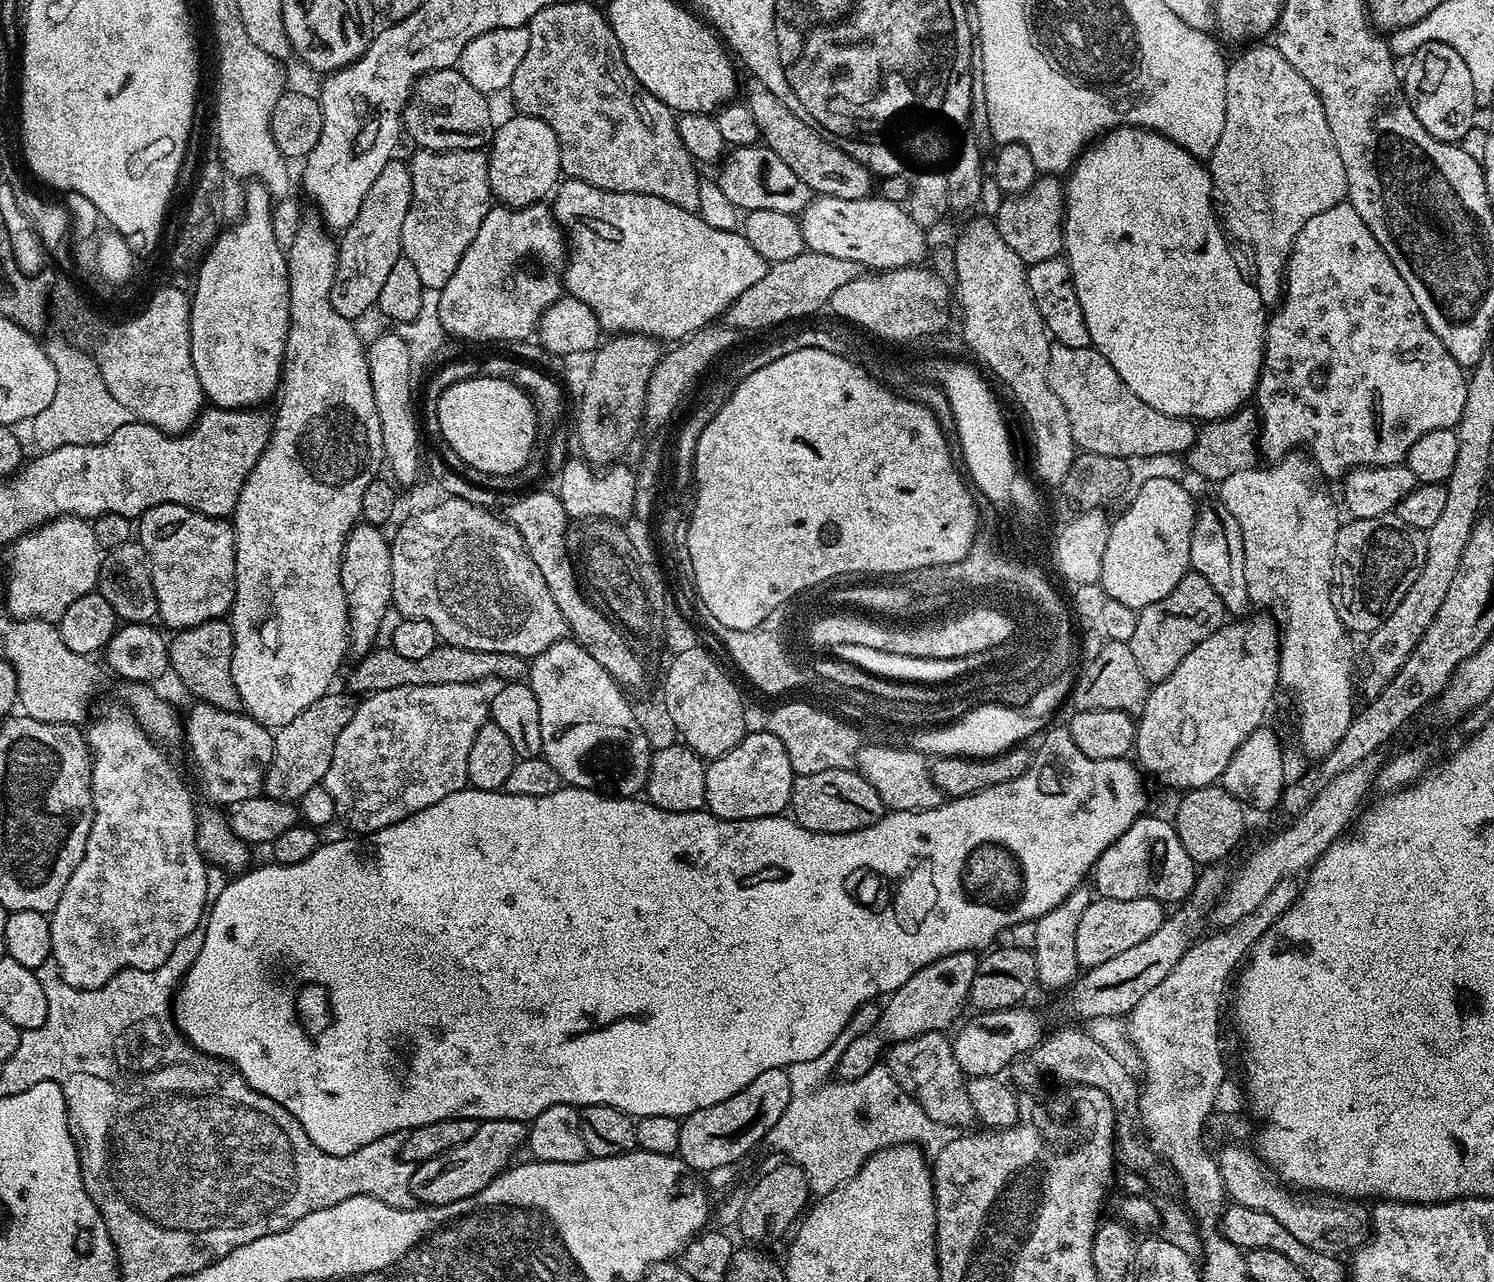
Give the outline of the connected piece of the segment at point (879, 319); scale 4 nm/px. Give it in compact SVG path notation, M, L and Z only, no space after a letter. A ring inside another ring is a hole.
M912 265L862 274L834 290L827 307L832 308L834 315L860 328L869 328L878 339L889 340L892 344L912 344L915 340L936 336L947 326L948 315L954 312L954 292L947 279L925 268Z

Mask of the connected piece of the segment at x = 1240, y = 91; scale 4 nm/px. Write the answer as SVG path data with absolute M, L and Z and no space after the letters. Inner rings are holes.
M1260 42L1244 51L1248 50L1228 64L1226 126L1222 126L1218 146L1214 146L1212 155L1207 157L1206 167L1212 175L1215 195L1219 199L1221 196L1232 211L1233 230L1256 255L1254 283L1265 305L1272 306L1281 299L1288 256L1302 226L1306 226L1314 214L1322 214L1322 210L1341 203L1347 197L1348 183L1342 154L1338 154L1334 134L1330 134L1330 122L1326 122L1326 110L1314 86L1310 86L1271 43Z

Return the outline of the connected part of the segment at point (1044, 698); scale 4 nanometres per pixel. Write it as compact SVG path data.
M1060 676L1052 688L1044 688L1036 696L1036 704L1028 708L1028 712L1004 711L1004 709L986 710L978 712L974 718L961 721L956 728L944 729L944 732L917 733L913 736L907 747L912 748L915 752L924 753L925 757L935 758L938 756L971 756L973 758L983 758L986 756L998 756L1007 753L1007 748L1012 748L1015 744L1023 742L1027 736L1043 733L1049 727L1048 719L1052 716L1052 711L1060 703L1067 701L1072 694L1072 683L1068 681L1068 676Z

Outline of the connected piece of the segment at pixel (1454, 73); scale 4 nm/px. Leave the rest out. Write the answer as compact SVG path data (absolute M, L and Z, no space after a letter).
M1430 41L1422 46L1407 61L1408 69L1403 69L1402 83L1404 85L1404 99L1410 106L1410 110L1414 110L1414 118L1418 118L1418 122L1422 122L1422 126L1426 126L1426 130L1430 134L1434 134L1434 138L1438 138L1447 144L1460 144L1466 136L1466 132L1477 123L1478 109L1475 104L1475 94L1473 79L1466 70L1466 65L1462 62L1462 57L1456 50L1440 41Z

